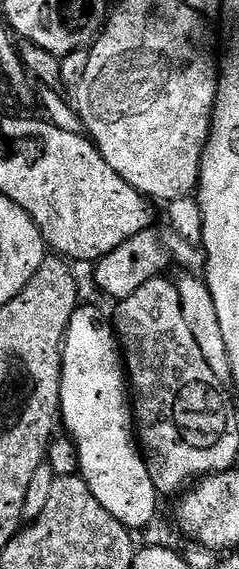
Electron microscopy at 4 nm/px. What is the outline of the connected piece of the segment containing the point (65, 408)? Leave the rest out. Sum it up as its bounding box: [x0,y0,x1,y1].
[59,303,161,530]

